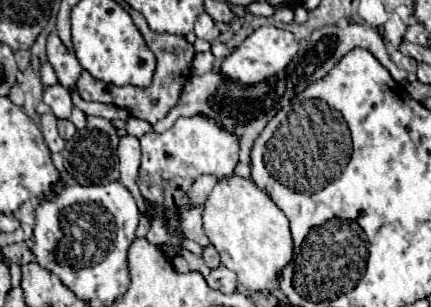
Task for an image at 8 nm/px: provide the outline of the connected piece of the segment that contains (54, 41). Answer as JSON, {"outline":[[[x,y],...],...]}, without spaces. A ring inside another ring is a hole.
{"outline":[[[52,31],[48,37],[48,61],[52,63],[60,85],[68,91],[76,91],[76,81],[82,73],[82,65],[78,63],[76,55],[64,47],[56,31]]]}

